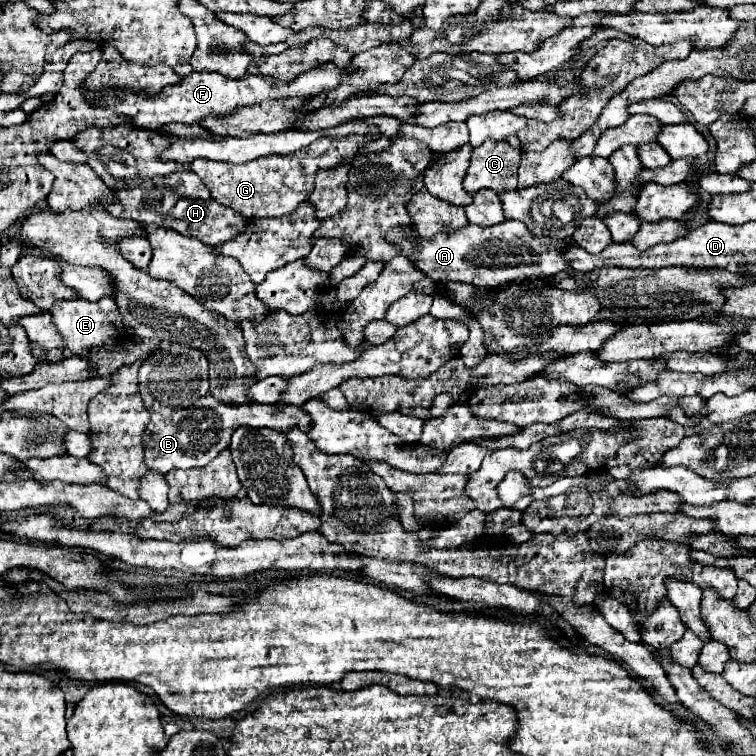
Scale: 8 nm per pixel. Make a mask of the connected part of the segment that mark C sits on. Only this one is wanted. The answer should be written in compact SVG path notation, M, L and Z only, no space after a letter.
M487 139L471 153L471 165L463 179L469 195L479 189L493 189L495 193L517 189L517 169L521 151L513 149L507 141Z

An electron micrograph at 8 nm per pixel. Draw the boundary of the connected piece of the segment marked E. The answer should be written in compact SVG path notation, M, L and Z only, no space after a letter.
M103 297L95 303L87 301L87 299L69 299L69 301L55 301L53 307L49 309L53 323L57 327L57 331L61 333L65 347L69 351L73 351L75 355L79 355L79 351L87 349L87 347L99 347L103 343L107 343L107 339L121 339L123 337L123 319L115 307L115 301L111 297Z

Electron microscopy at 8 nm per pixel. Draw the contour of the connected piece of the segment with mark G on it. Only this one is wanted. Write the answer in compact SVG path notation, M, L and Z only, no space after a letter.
M387 115L379 117L363 117L367 125L377 127L377 135L349 135L345 139L331 139L331 137L319 137L311 145L289 153L289 155L267 155L259 157L247 163L215 163L209 159L195 159L191 163L191 171L201 177L201 181L209 187L211 197L231 207L233 211L241 213L247 219L253 217L281 217L295 211L295 207L309 199L313 187L315 187L315 175L321 169L335 169L339 165L349 163L369 141L375 139L395 139L401 133L403 121Z

